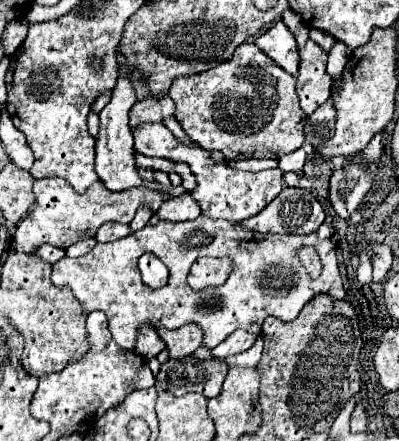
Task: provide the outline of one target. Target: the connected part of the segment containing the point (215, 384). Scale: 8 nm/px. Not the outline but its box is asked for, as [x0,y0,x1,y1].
[155,355,225,397]

